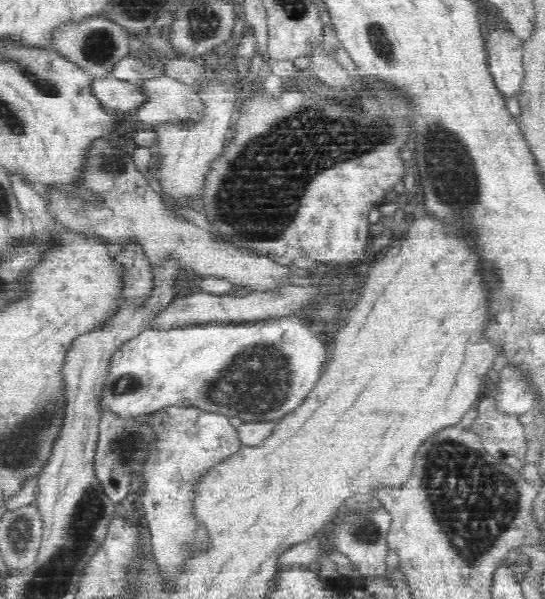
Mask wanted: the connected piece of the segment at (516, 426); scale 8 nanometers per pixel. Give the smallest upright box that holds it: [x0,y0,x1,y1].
[472,395,528,472]

